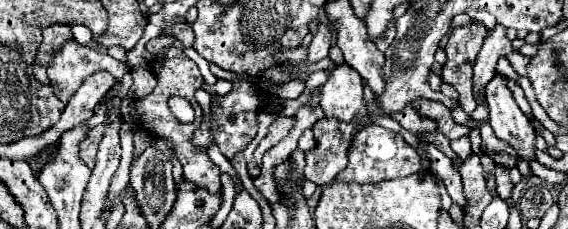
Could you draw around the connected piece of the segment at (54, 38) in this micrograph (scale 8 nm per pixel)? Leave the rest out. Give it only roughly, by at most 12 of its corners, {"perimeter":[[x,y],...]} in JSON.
{"perimeter":[[53,24],[43,30],[35,56],[35,78],[49,84],[45,70],[53,52],[73,38],[71,26]]}

